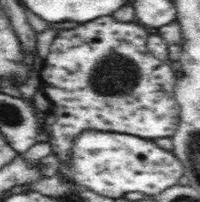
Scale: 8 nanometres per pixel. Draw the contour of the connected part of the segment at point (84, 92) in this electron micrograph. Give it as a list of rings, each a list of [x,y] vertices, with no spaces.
[[[100,17],[98,21],[90,21],[84,25],[76,25],[72,29],[58,31],[52,39],[49,53],[38,63],[40,74],[40,90],[51,101],[56,119],[51,126],[48,145],[53,155],[59,161],[59,173],[64,181],[76,183],[68,169],[71,169],[71,150],[73,141],[82,131],[96,129],[136,135],[142,139],[154,140],[171,138],[177,131],[181,117],[174,88],[179,72],[168,62],[154,57],[147,48],[148,37],[152,29],[143,26],[138,21],[116,21],[110,17]]]

